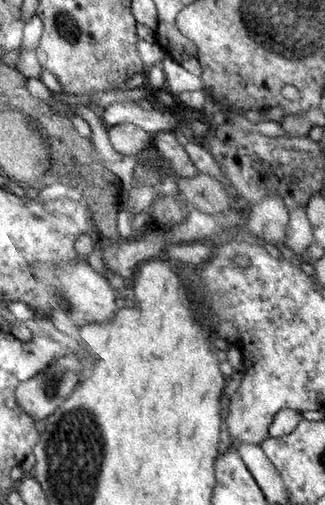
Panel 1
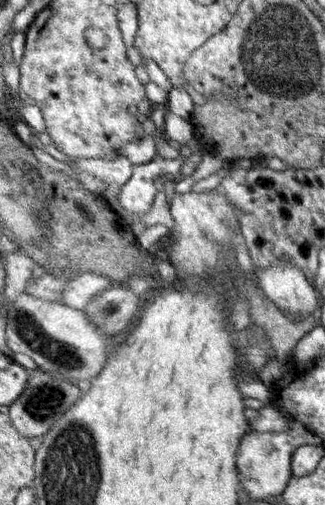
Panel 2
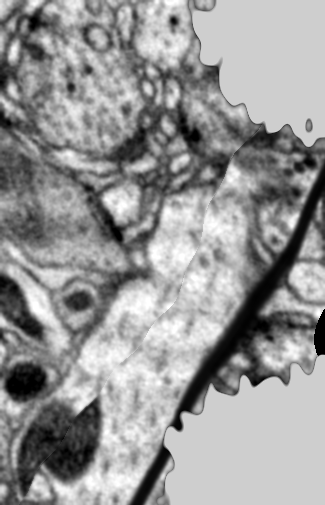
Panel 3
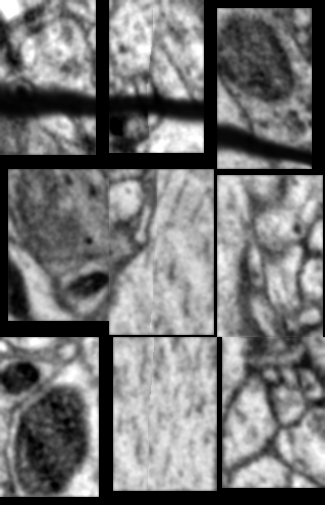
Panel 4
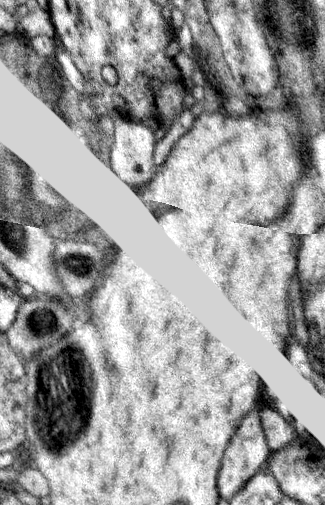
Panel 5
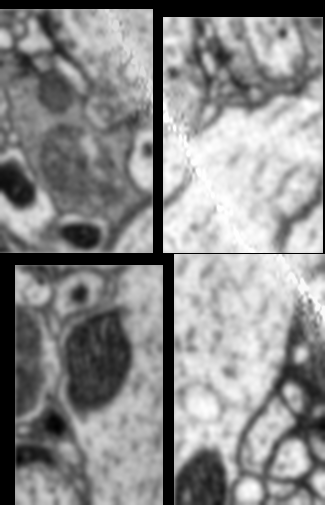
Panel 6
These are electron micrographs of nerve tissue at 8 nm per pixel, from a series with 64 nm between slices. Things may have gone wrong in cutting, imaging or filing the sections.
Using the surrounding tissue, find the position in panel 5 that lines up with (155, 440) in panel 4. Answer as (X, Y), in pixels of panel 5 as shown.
(147, 460)

